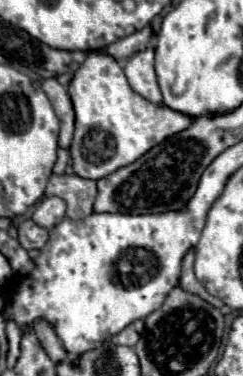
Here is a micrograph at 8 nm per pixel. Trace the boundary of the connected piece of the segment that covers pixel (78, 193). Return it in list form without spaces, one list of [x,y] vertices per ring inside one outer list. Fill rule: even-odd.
[[[53,174],[45,190],[45,196],[59,196],[67,202],[67,216],[73,220],[85,218],[93,212],[95,194],[95,180],[85,180],[75,174]]]

